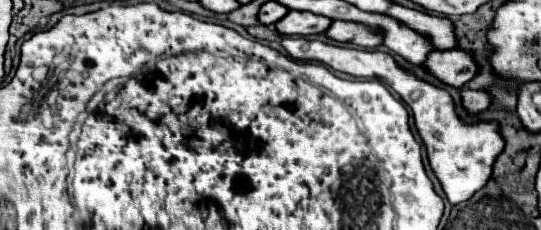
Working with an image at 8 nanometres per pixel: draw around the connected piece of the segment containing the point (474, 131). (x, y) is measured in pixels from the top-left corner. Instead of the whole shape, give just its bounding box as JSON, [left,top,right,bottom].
[281,36,505,204]

